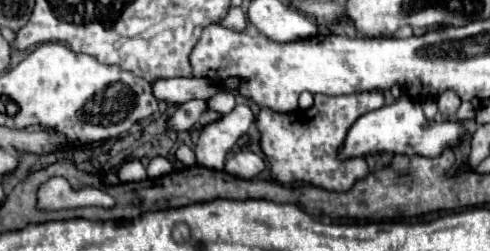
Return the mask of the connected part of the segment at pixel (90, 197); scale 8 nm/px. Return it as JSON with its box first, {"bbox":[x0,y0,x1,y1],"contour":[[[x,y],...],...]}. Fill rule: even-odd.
{"bbox":[38,177,116,211],"contour":[[[52,177],[38,189],[38,209],[58,211],[58,209],[90,207],[90,205],[112,209],[116,205],[116,199],[108,195],[104,189],[96,189],[92,185],[74,189],[64,177]]]}

